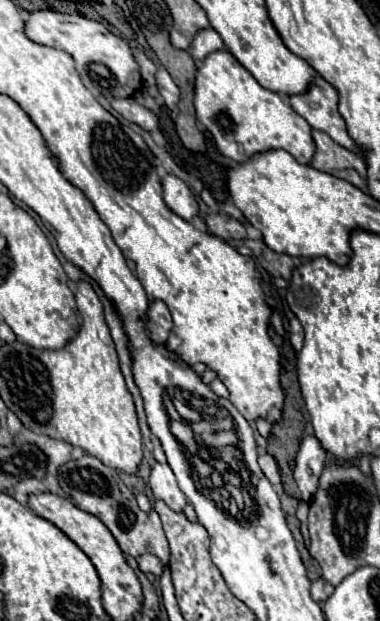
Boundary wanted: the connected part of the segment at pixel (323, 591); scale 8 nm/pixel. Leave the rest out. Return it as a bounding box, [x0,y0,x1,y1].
[312,578,334,602]

